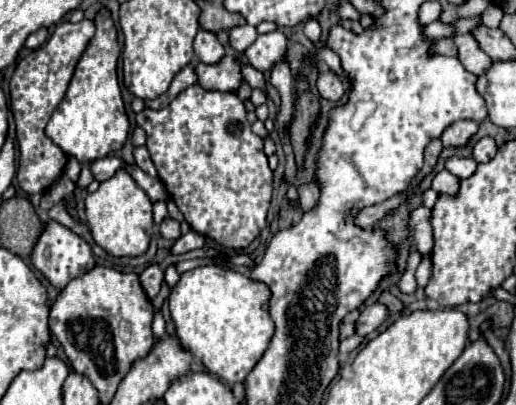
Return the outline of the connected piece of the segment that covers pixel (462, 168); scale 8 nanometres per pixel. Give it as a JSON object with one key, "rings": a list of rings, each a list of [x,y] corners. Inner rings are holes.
{"rings":[[[453,155],[453,157],[449,157],[449,159],[445,161],[445,167],[447,167],[453,175],[457,175],[457,177],[461,177],[461,179],[465,179],[467,175],[473,175],[475,165],[477,165],[475,159],[459,157],[459,155]]]}

